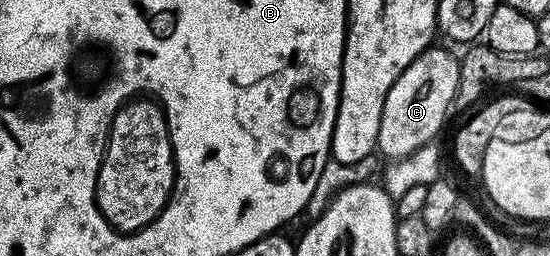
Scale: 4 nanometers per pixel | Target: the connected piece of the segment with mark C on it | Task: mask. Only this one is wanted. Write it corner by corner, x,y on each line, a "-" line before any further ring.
432,46
413,58
393,82
381,114
378,151
392,161
411,157
418,148
432,143
443,128
443,119
451,112
451,103
459,85
459,60
451,52

